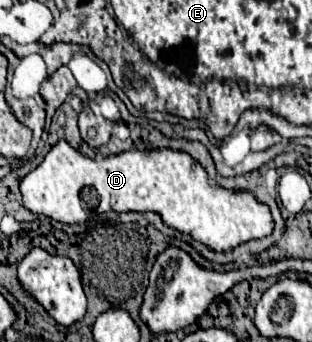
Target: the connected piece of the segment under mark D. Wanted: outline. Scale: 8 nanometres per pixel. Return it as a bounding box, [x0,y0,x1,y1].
[20,139,274,251]

